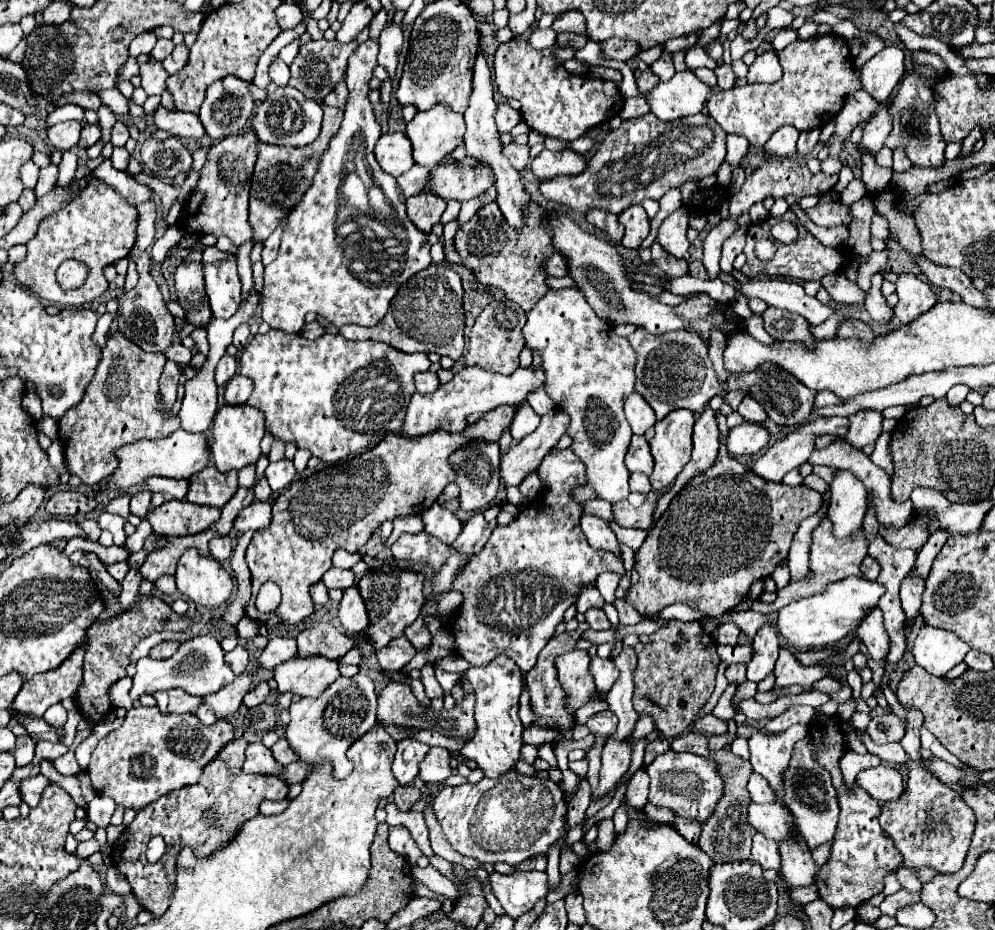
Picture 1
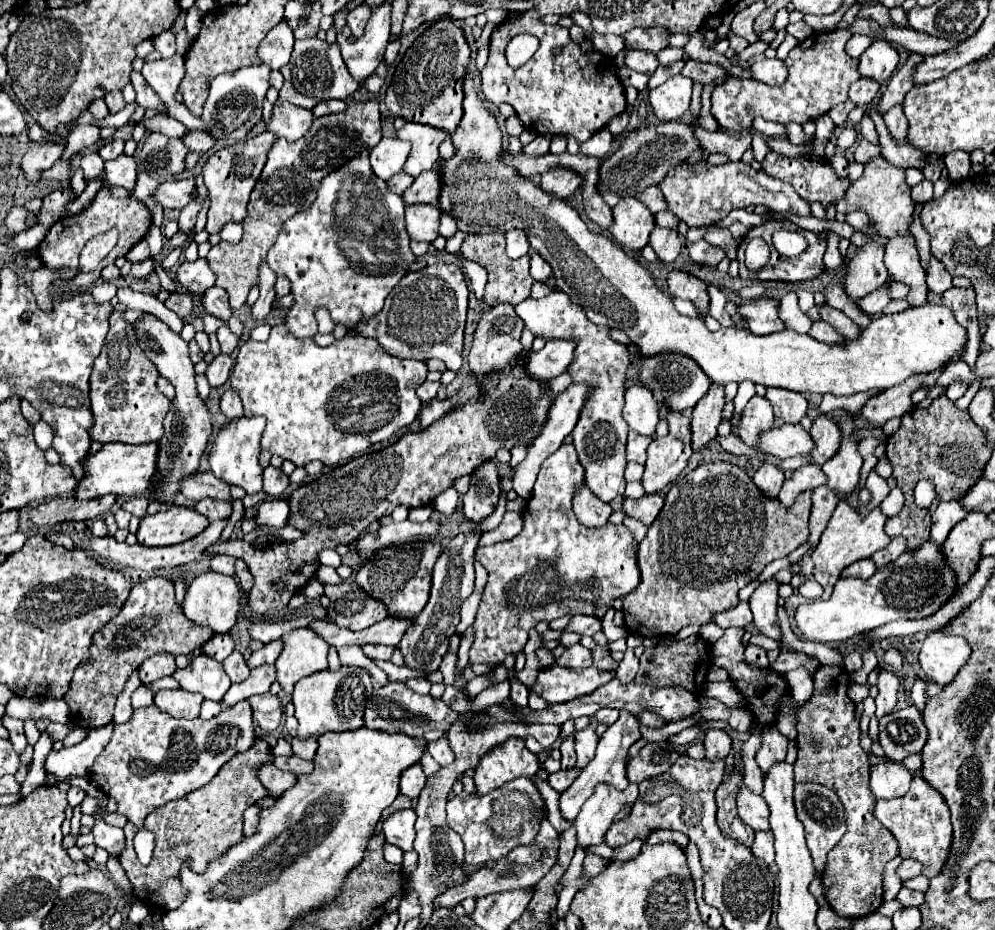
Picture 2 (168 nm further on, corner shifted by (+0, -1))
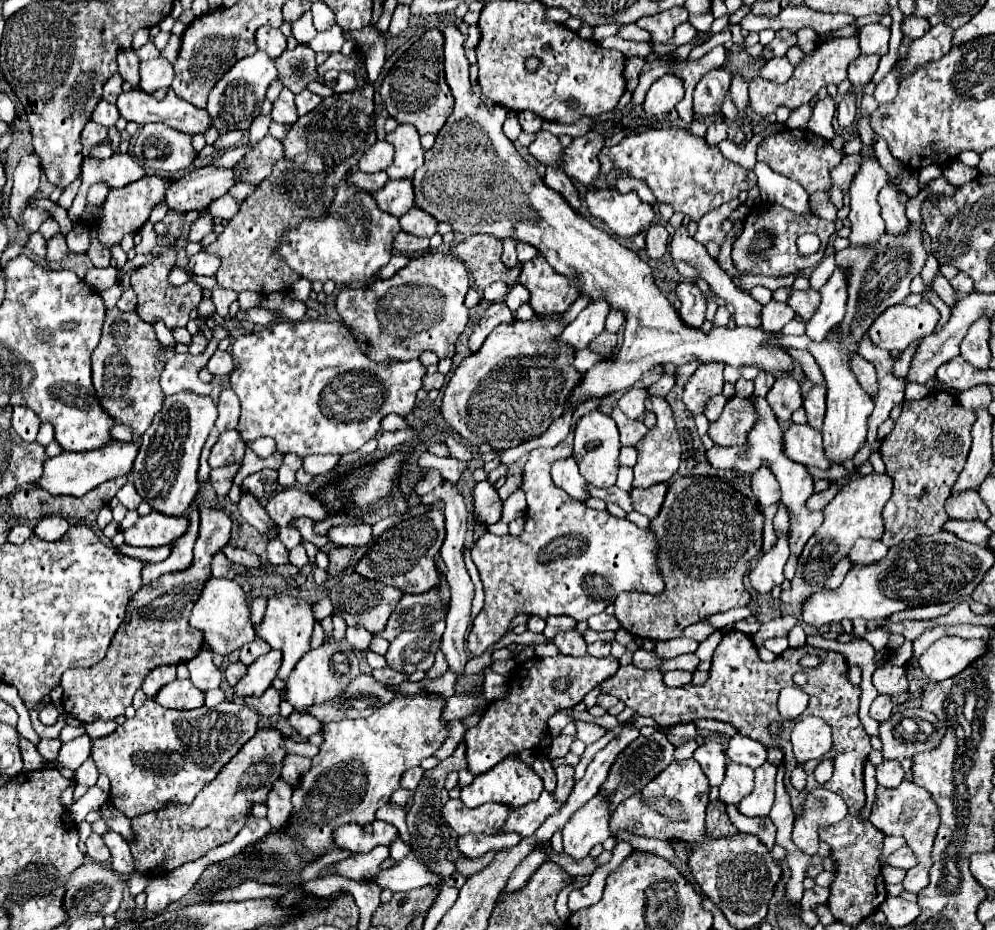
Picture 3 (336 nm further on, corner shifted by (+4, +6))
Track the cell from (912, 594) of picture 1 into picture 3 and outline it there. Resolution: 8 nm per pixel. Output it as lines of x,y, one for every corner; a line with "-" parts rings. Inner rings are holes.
934,390
920,400
904,402
894,430
880,446
886,472
894,480
894,494
882,512
886,524
882,542
886,546
896,546
922,534
936,534
948,520
944,505
966,464
974,422
976,412
960,408
958,398
946,390

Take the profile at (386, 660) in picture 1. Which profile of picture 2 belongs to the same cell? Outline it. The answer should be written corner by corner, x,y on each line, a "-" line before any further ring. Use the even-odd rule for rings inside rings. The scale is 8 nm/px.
366,645
362,647
366,657
370,659
384,659
384,661
390,661
392,653
394,653
394,647
386,647
386,645

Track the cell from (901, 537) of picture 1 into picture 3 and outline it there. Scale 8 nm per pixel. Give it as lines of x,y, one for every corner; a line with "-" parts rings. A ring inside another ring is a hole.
856,540
852,552
848,554
848,560
852,564
874,564
878,560
882,560
888,554
888,546
880,540

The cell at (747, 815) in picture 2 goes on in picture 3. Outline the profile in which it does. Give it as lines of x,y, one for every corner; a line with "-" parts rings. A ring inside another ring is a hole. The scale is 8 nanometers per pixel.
734,762
726,764
724,782
720,786
720,800
724,804
738,804
754,788
754,770

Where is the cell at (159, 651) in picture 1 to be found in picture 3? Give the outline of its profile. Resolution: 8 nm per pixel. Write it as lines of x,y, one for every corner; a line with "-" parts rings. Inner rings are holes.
174,666
154,668
154,670
146,676
142,690
144,690
144,694
146,694
148,698
154,698
156,692
158,692
164,684
168,684
168,682
172,682
172,680
176,680
176,668
174,668

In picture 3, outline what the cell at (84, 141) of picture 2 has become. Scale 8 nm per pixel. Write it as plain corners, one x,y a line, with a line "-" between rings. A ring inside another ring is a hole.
88,122
86,128
82,130
82,146
84,146
86,150
90,150
92,146
102,144
106,138
108,138
108,128
104,128
104,126
100,126
100,124

